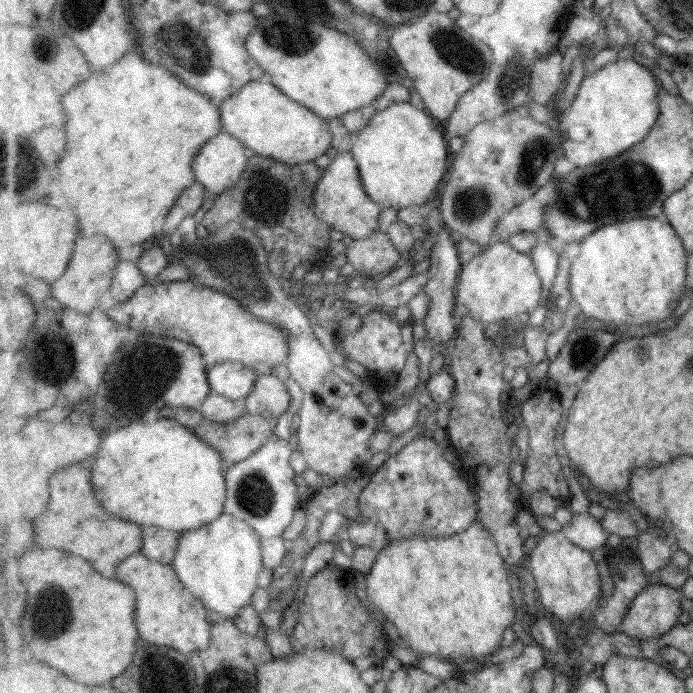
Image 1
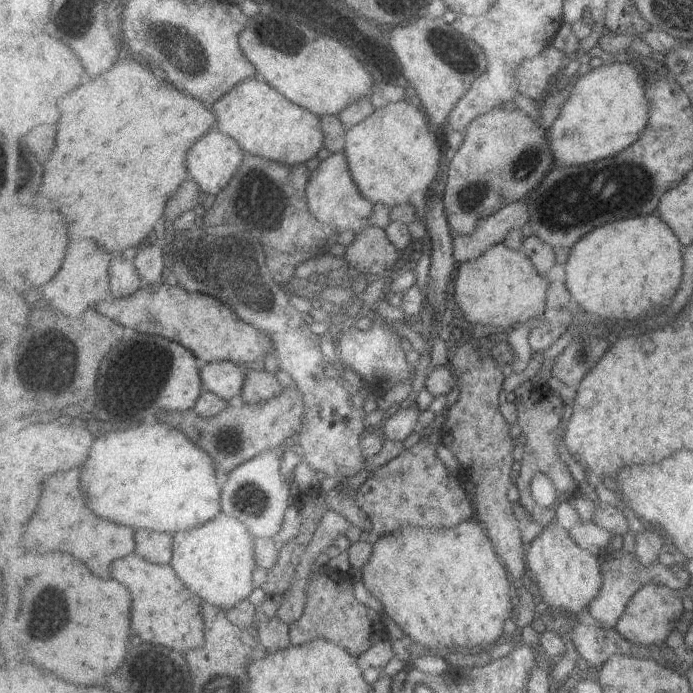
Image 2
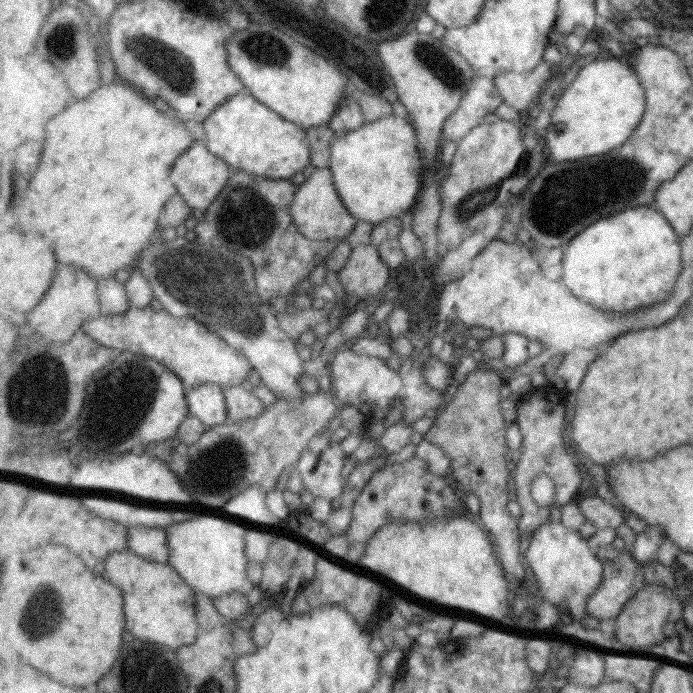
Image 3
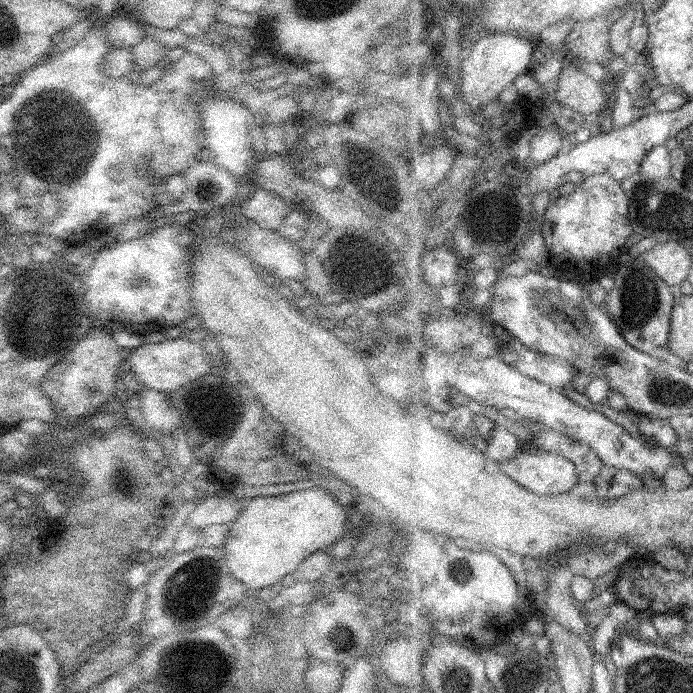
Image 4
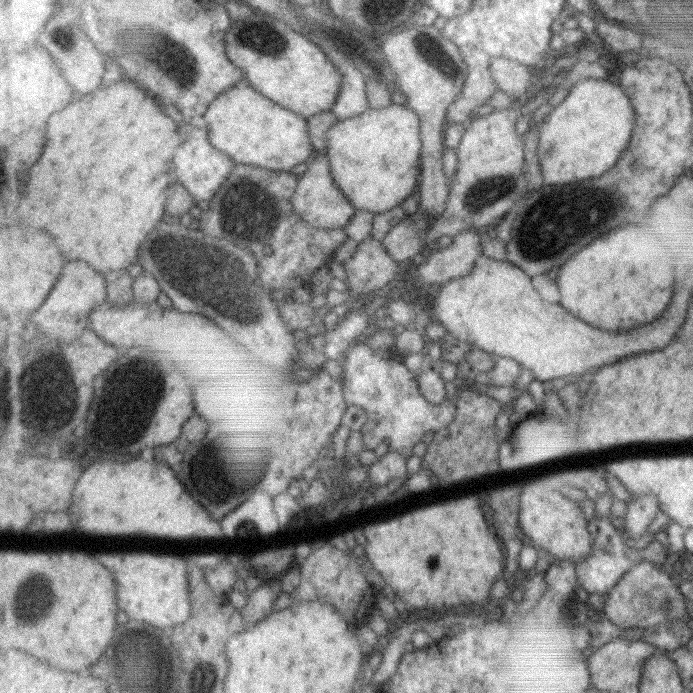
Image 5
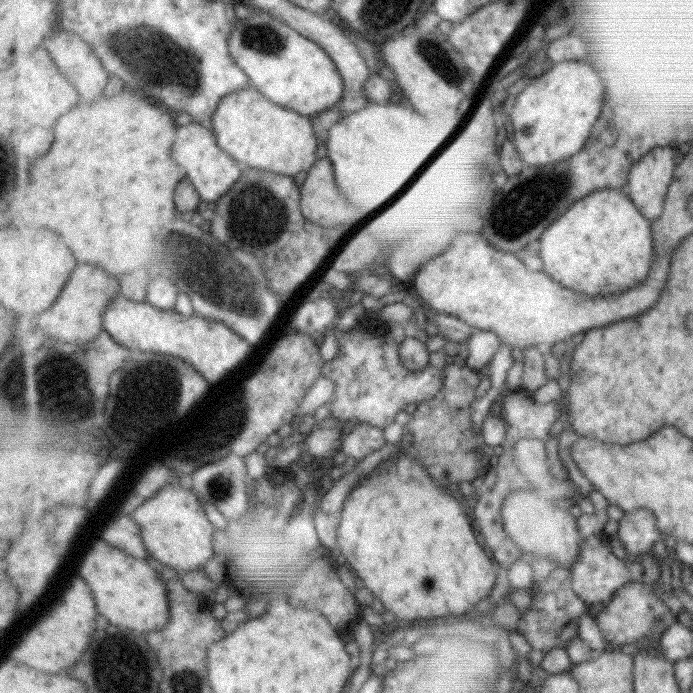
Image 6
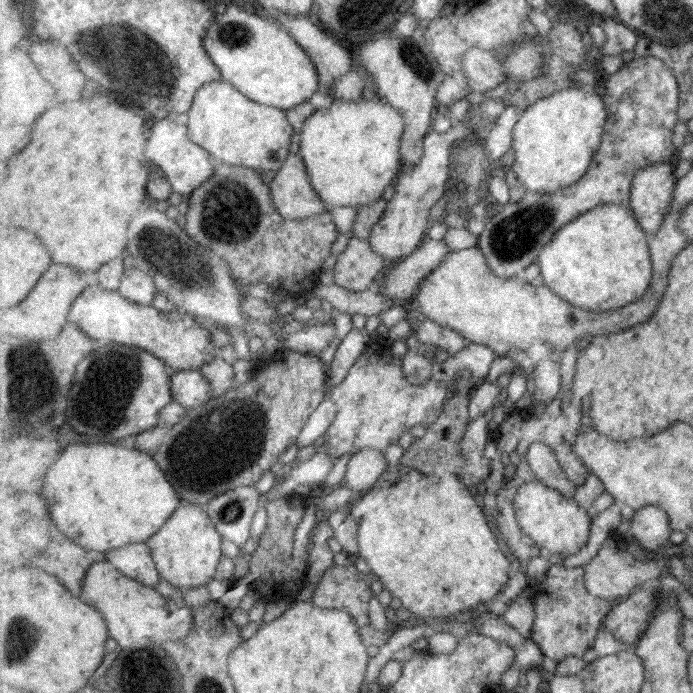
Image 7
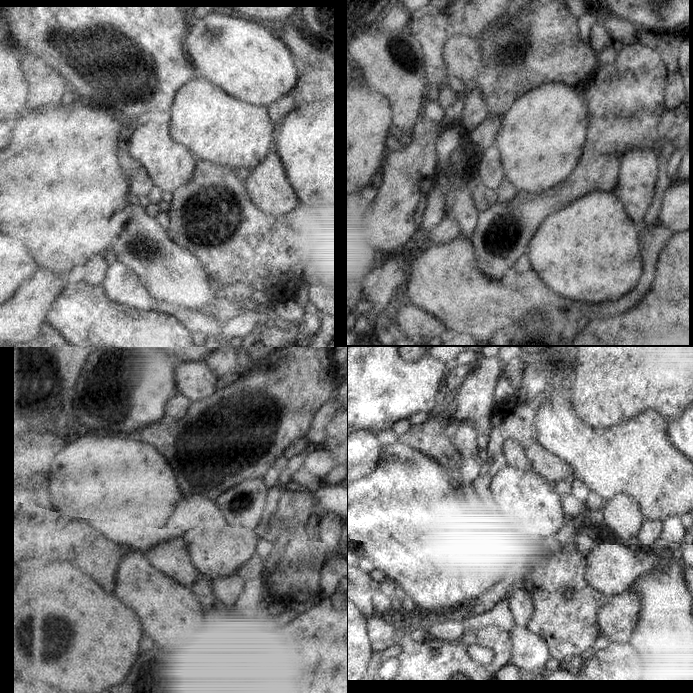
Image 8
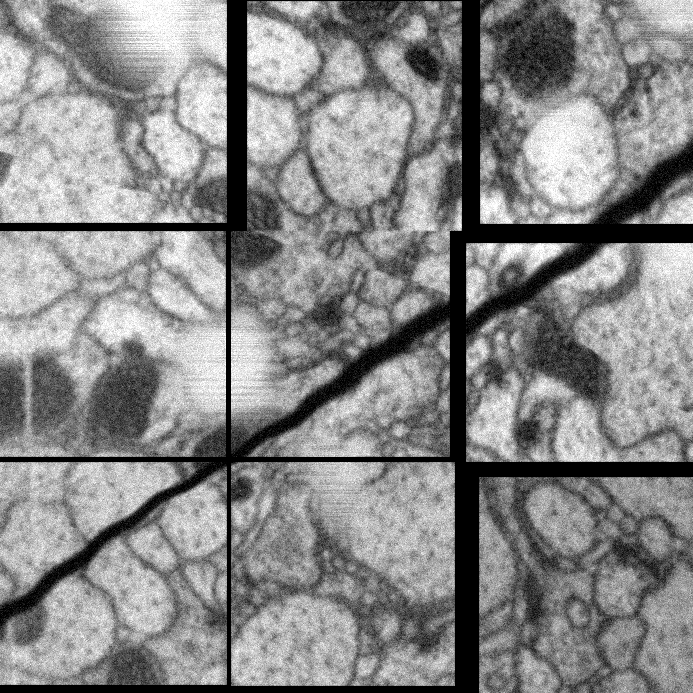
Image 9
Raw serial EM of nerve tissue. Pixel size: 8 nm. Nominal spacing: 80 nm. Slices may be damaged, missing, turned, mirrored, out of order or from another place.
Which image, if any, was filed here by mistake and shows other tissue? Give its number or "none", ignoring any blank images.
4

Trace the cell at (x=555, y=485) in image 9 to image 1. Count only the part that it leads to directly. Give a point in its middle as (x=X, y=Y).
(x=568, y=581)

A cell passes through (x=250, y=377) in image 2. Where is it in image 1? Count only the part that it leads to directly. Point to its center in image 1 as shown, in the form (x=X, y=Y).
(x=272, y=397)

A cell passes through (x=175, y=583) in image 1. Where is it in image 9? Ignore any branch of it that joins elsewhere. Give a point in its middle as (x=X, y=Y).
(x=145, y=603)

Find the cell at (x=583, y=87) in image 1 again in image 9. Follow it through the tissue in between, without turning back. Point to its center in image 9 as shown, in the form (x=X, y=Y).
(x=573, y=157)

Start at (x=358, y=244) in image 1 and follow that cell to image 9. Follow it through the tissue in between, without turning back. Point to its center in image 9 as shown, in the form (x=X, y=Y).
(x=385, y=282)

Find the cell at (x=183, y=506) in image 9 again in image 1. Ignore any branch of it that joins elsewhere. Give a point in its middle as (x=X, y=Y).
(x=222, y=563)

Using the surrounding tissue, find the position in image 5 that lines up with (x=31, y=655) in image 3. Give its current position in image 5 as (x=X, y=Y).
(x=30, y=638)

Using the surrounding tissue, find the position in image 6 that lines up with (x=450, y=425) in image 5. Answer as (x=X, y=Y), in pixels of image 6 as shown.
(x=436, y=396)

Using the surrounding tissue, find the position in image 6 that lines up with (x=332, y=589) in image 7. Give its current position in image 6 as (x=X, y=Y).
(x=309, y=584)

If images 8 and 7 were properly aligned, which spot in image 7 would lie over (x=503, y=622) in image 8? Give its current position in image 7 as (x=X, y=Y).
(x=499, y=628)

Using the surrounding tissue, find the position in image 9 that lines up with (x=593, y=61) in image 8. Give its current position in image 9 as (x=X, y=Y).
(x=629, y=74)

